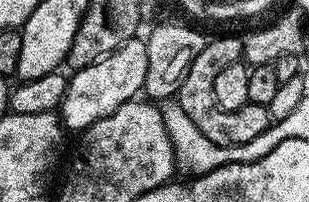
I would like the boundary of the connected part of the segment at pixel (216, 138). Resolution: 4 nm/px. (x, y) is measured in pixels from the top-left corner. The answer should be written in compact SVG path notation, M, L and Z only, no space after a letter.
M240 36L206 40L203 51L199 51L195 63L191 63L191 71L187 71L187 79L183 79L175 98L187 119L191 119L191 123L195 123L195 127L199 127L199 131L203 131L203 135L207 135L207 139L216 145L251 143L255 135L263 135L263 131L271 124L268 116L252 117L248 108L223 111L223 107L215 103L215 75L219 75L219 71L223 71L223 67L227 67L231 61L242 60L242 42Z

